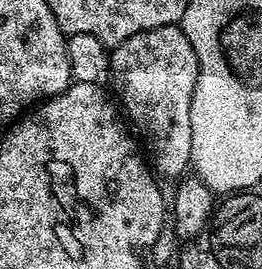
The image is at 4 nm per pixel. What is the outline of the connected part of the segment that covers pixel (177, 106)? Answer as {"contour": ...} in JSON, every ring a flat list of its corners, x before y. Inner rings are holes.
{"contour":[[181,25,152,28,148,32,140,32,124,40,119,46,113,47,108,78,109,81,114,81,113,93,116,98,116,93,118,93,117,101,125,117,129,119,132,126,132,121,134,121,133,129,140,135,141,145,148,155,149,165,155,175,162,180,181,179,192,162,190,156,192,152,192,96,198,79,198,57,196,52,192,52,192,44,188,44,188,36]]}

